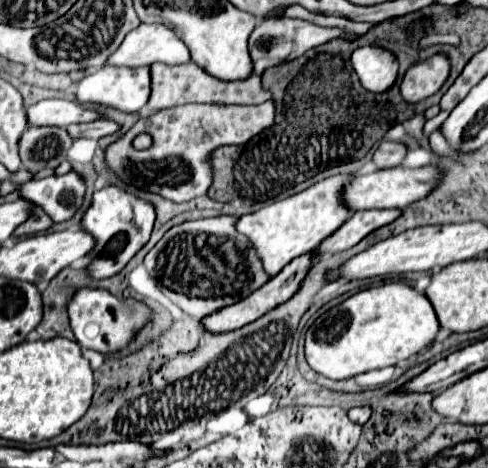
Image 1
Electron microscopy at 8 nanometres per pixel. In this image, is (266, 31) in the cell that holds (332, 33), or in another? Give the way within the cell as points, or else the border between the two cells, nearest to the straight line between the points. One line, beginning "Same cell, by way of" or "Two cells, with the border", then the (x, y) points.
Same cell, by way of (331, 33), (306, 25)

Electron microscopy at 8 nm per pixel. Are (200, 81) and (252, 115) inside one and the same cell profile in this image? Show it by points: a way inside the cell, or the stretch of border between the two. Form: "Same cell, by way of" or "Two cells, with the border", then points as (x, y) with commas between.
Two cells, with the border (156, 113), (159, 110), (174, 108), (175, 106), (187, 105), (190, 103), (204, 105), (254, 106), (264, 104), (268, 101), (272, 101)

